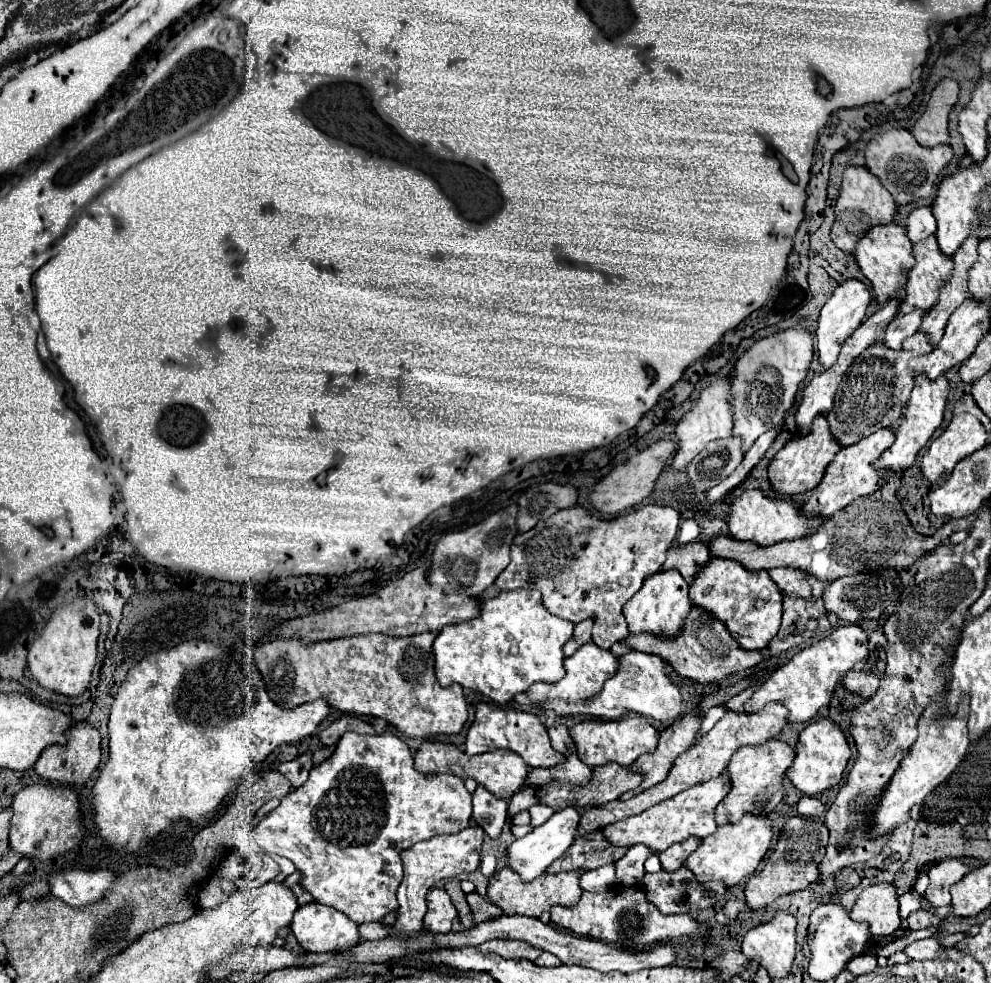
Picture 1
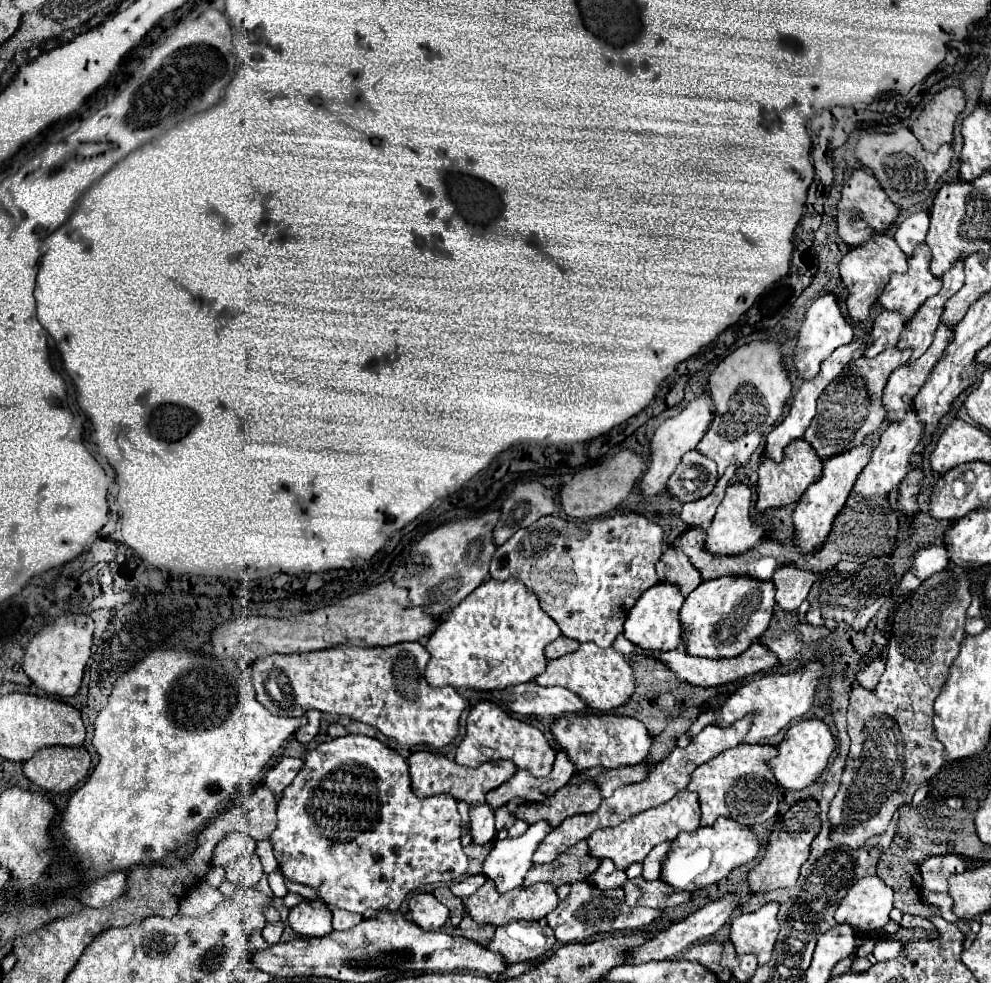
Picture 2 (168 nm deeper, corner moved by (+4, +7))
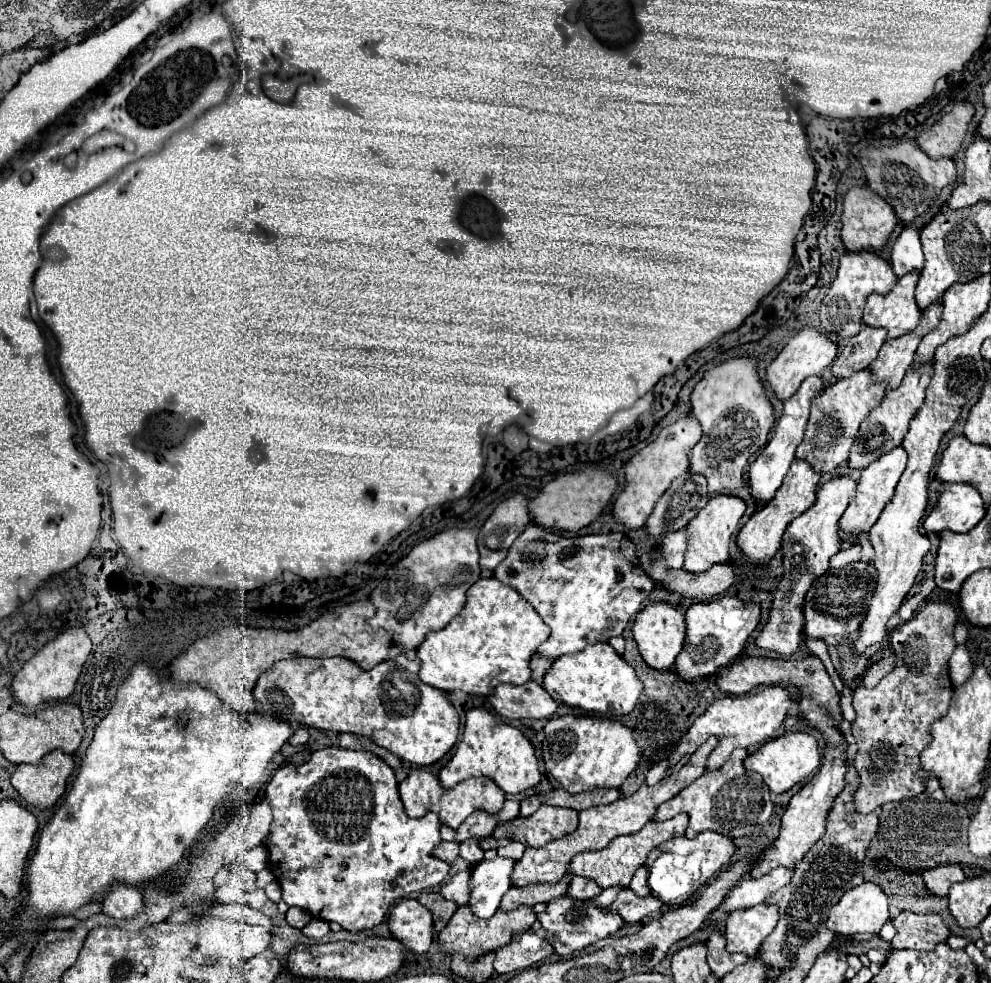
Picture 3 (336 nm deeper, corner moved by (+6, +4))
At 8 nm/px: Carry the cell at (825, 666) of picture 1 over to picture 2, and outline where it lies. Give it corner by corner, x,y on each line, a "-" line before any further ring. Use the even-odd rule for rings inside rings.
812,660
806,666
788,672
788,674
768,674
768,676
756,676
752,678
748,684
744,684
742,688
738,688
728,700
726,704
720,708
720,718
718,724
728,726
732,722
736,722
738,718
742,718
748,712
754,712
754,724
746,736
748,744
760,742
762,738
772,738
776,732
784,730
794,718
802,718
814,704
814,696
816,696
816,688
820,684
824,676
824,664
820,660

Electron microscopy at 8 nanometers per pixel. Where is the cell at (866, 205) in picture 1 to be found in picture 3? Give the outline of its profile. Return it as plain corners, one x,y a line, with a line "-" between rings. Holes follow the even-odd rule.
852,187
846,197
844,197
844,213
842,213
842,241
844,241
844,247
848,251
864,251
864,249
870,249
870,251
880,251
890,233
894,231
898,219
892,211
892,207
880,197
876,195
870,187

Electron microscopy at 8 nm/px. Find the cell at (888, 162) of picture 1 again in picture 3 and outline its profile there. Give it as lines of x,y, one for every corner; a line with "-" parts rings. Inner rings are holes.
910,141
892,147
864,149
860,153
860,163
864,165
868,187
878,193
904,223
910,223
914,217
922,215
938,199
940,191
956,179
956,167
952,159
934,161
916,143

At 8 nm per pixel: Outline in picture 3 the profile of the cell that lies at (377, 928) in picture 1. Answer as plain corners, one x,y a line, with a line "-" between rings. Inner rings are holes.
312,919
312,921
308,923
308,927
302,929
302,933
304,933
306,937
310,937
310,939
320,939
320,937
328,935
330,929
328,929
328,923
326,923
326,921
322,921
322,919

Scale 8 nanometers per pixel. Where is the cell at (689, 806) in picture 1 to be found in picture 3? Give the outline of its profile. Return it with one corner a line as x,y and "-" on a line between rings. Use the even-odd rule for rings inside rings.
680,813
676,815
674,819
670,821
664,821
664,823
648,823
644,829
640,829
638,833
632,833
632,835
622,835
622,837
616,837
610,841
610,845
602,851
596,851
596,853
578,853
572,863
570,863
570,873
572,875
580,875
580,877
586,877
586,879
592,879
598,887
606,889
606,887
628,887
634,871
638,867
644,865
646,861
646,855
658,847
660,843
672,839
672,837
680,837
684,835
688,827
688,815

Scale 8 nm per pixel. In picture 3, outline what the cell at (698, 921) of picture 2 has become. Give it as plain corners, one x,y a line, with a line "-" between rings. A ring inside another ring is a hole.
776,867
772,869
770,873
758,877
758,879
744,879
740,881
732,891
730,895
724,899
724,903
706,919
704,923
704,929
710,927
714,921
720,921
724,919
730,911
736,911
736,909
746,909
746,907
752,907
752,905
758,905
762,903
770,893
778,891
780,887
788,885
792,881
792,875
794,875
794,869
786,869
786,867

